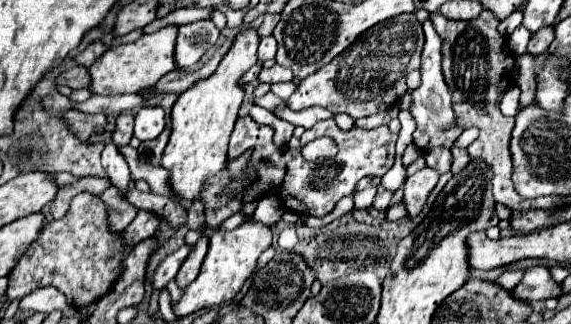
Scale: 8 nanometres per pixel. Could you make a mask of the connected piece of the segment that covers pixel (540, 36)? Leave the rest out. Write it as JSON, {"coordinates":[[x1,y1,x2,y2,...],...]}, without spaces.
{"coordinates":[[547,26,547,28,543,28,543,30,539,30,531,36,531,42,529,42,527,50,529,50,529,54,535,54,535,56,545,54,553,40,555,40,555,28]]}

